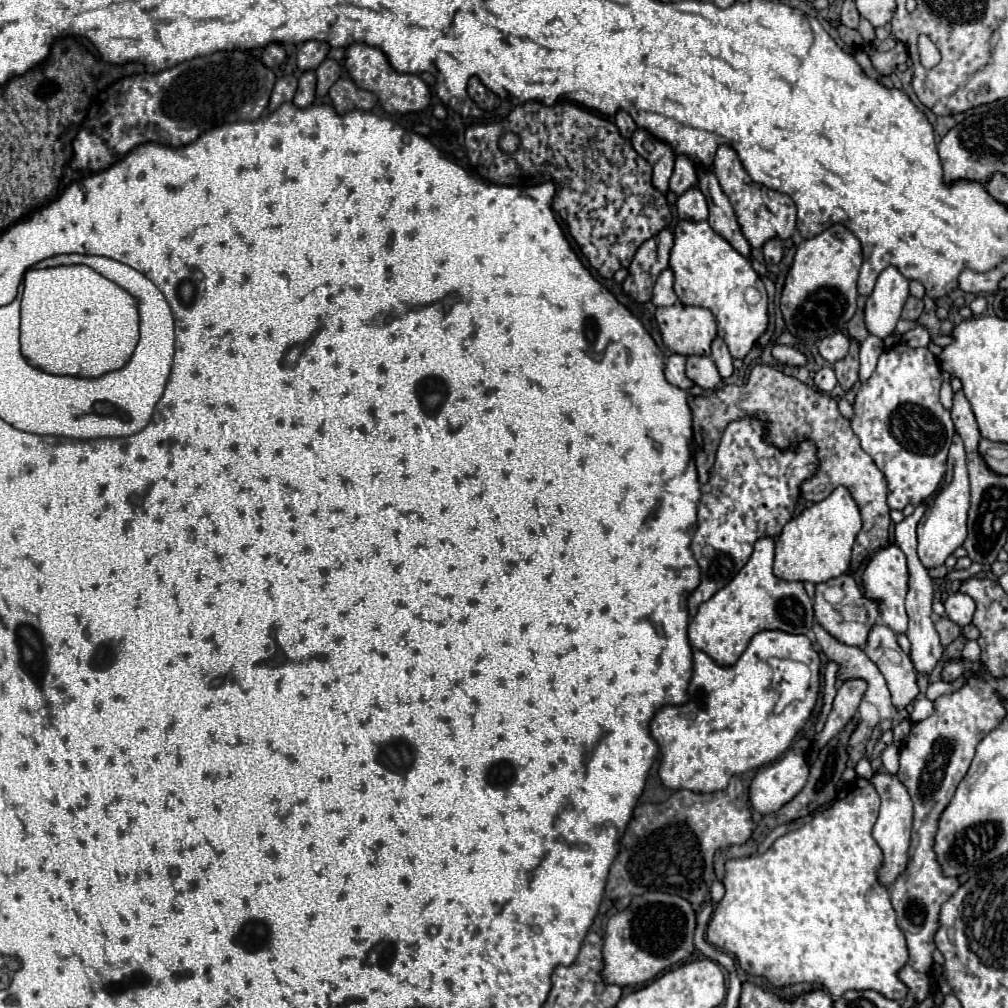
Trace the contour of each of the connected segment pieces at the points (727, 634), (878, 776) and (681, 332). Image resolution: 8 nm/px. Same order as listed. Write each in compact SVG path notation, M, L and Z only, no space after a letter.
M758 538L746 566L730 584L706 600L688 626L690 644L706 652L720 666L732 666L746 650L750 638L762 630L784 630L790 634L806 634L814 624L812 600L802 582L786 582L774 576L774 538Z
M878 770L878 772L874 772L870 782L874 784L874 788L880 796L880 814L878 814L878 820L872 830L874 840L878 842L878 846L884 852L884 864L878 874L880 874L880 882L884 886L890 886L896 880L896 876L906 870L906 864L908 864L908 846L910 846L910 830L912 830L912 800L910 800L906 786L898 780L898 776Z
M676 302L668 308L658 308L656 314L656 324L662 332L662 340L664 344L674 352L674 354L682 354L682 356L710 356L710 344L716 338L716 320L712 316L710 310L706 308L696 308L696 306L686 306L682 302Z

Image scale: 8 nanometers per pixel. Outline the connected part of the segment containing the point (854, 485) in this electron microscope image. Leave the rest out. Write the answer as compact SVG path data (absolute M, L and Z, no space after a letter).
M756 364L750 372L746 386L724 386L716 392L696 396L690 402L692 420L694 420L694 458L698 468L700 484L706 484L714 454L718 450L720 438L728 422L740 420L744 416L756 416L766 424L764 440L766 444L778 450L794 450L798 444L808 438L816 446L818 470L810 480L800 484L800 494L810 502L824 500L832 488L846 486L856 500L862 514L862 530L856 536L852 548L852 568L856 570L864 558L868 558L874 550L888 546L888 526L890 526L890 508L886 504L886 478L874 464L874 460L862 450L858 436L850 428L850 420L846 420L838 410L838 400L828 394L818 392L816 388L788 376L772 366Z

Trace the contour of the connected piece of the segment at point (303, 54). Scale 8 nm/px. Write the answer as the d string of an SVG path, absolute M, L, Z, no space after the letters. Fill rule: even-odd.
M310 40L310 42L304 42L296 54L296 64L298 68L304 72L304 70L316 70L318 64L326 58L326 52L328 52L328 44L326 42L316 42L316 40Z

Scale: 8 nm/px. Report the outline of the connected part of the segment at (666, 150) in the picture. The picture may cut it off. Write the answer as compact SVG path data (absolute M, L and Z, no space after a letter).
M638 128L632 134L632 146L634 150L644 156L650 166L654 168L654 176L652 176L652 184L662 192L668 194L668 180L672 176L672 168L674 168L674 150L670 148L670 144L654 138L650 132Z

